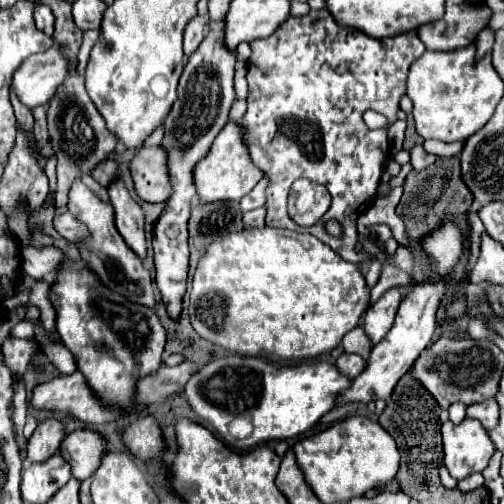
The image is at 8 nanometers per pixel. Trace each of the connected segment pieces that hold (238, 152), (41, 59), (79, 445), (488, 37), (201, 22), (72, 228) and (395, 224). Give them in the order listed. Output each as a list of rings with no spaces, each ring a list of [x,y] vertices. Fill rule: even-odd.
[[[228,122],[222,132],[216,136],[210,152],[194,166],[194,186],[200,204],[220,202],[220,200],[240,200],[248,194],[262,178],[262,172],[252,164],[246,144],[242,140],[242,128],[234,122]]]
[[[54,44],[50,50],[26,58],[22,66],[14,70],[10,90],[24,106],[36,108],[50,100],[64,78],[66,60],[62,58],[62,50]]]
[[[80,428],[66,434],[60,446],[60,454],[70,462],[72,476],[76,476],[78,480],[86,480],[94,474],[106,450],[106,436],[88,428]]]
[[[484,26],[484,30],[480,30],[474,38],[474,46],[476,46],[476,58],[484,58],[486,54],[490,54],[494,46],[494,30],[490,26]]]
[[[196,16],[190,20],[190,26],[186,26],[184,30],[184,56],[188,58],[198,44],[204,40],[204,28],[206,28],[206,18]]]
[[[64,212],[64,214],[56,214],[54,216],[54,228],[60,236],[64,236],[66,240],[70,242],[76,242],[76,240],[84,240],[86,236],[86,226],[80,224],[70,212]]]
[[[392,188],[392,192],[388,196],[384,196],[384,202],[372,202],[370,208],[358,218],[358,232],[360,236],[368,238],[370,236],[370,230],[374,224],[388,224],[394,232],[394,240],[398,240],[400,244],[408,244],[406,240],[406,232],[404,232],[404,224],[402,220],[396,216],[396,204],[400,201],[400,196],[402,196],[402,188]]]

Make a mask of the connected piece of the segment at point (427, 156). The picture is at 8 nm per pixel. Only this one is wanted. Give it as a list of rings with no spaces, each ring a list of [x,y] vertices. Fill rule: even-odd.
[[[414,146],[414,148],[410,150],[410,162],[412,162],[412,168],[414,168],[414,170],[422,170],[422,168],[434,164],[438,158],[440,158],[440,156],[426,152],[422,146]]]

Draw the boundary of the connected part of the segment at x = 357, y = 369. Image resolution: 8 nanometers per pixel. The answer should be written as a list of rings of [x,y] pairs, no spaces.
[[[342,354],[338,360],[336,360],[336,366],[342,374],[350,376],[350,378],[356,378],[358,374],[362,374],[362,370],[366,370],[366,358],[362,358],[360,354]]]

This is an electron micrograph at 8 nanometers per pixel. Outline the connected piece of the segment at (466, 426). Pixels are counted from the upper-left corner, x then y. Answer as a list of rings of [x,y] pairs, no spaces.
[[[466,418],[460,424],[442,424],[444,442],[444,464],[452,478],[462,480],[474,472],[482,472],[494,454],[490,434],[480,422]]]

